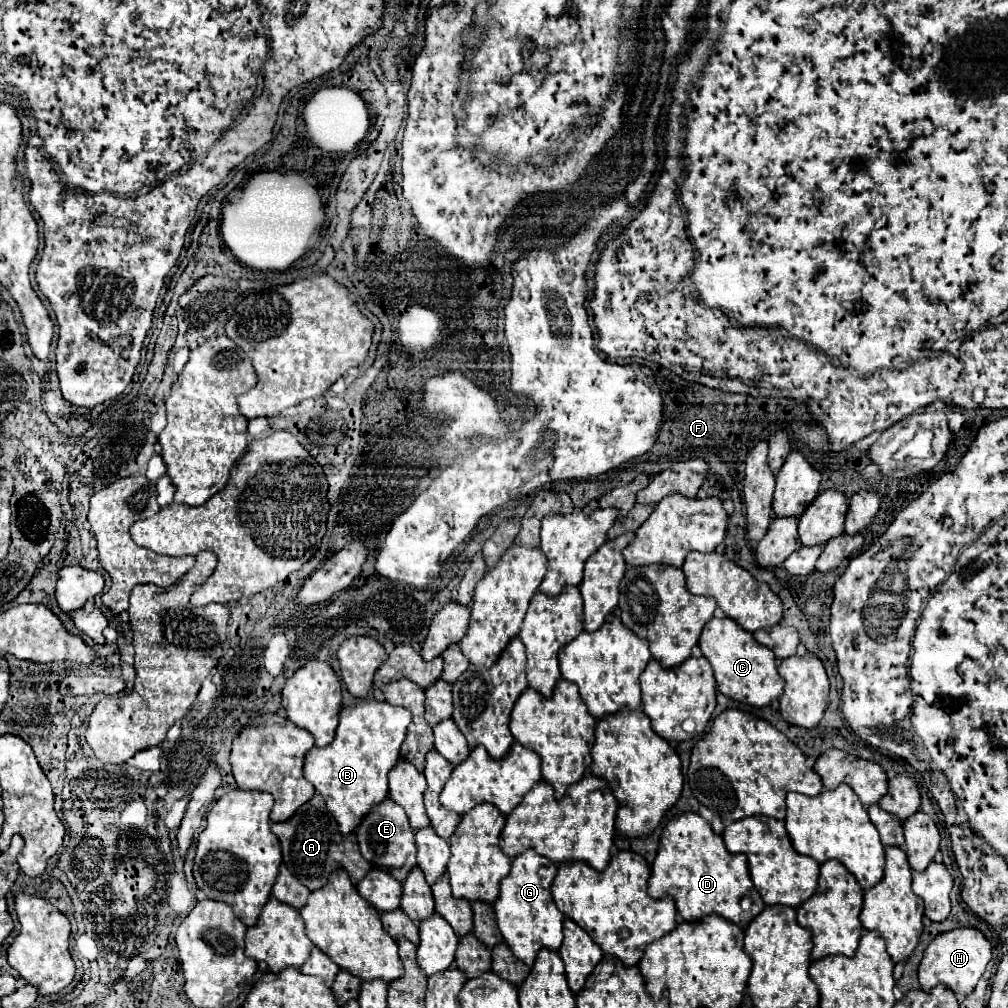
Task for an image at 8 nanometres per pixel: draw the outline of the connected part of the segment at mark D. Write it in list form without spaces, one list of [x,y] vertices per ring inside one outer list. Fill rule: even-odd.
[[[696,812],[678,814],[664,826],[652,864],[652,874],[648,878],[648,894],[654,898],[670,894],[676,900],[678,914],[688,922],[700,920],[706,914],[720,914],[742,928],[746,928],[748,922],[766,906],[754,890],[746,856],[728,852],[722,836],[716,834],[712,824]],[[744,894],[752,896],[754,906],[750,912],[740,908],[740,898]]]

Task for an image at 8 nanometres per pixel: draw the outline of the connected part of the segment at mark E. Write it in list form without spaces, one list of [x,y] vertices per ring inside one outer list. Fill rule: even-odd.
[[[390,796],[382,800],[378,806],[372,806],[372,810],[362,818],[358,830],[356,830],[358,846],[364,858],[380,870],[390,872],[398,882],[404,882],[408,872],[416,866],[416,846],[414,846],[414,830],[408,822],[408,816],[404,814],[402,806],[398,806]]]

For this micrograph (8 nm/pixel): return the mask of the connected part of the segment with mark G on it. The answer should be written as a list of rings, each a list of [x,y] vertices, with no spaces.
[[[532,848],[518,854],[512,860],[510,874],[500,882],[500,896],[494,902],[494,914],[504,942],[512,948],[514,956],[524,964],[532,966],[540,948],[558,950],[562,942],[562,922],[564,914],[556,908],[550,894],[552,880],[556,876],[556,864],[550,858],[536,854]]]

